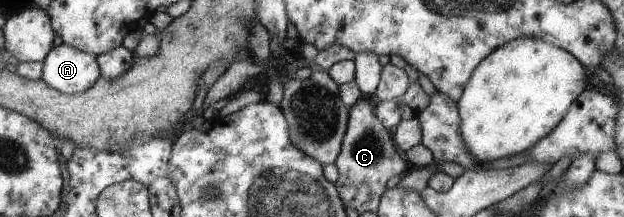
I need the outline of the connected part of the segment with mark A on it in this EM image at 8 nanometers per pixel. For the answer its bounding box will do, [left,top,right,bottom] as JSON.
[41,44,100,93]

